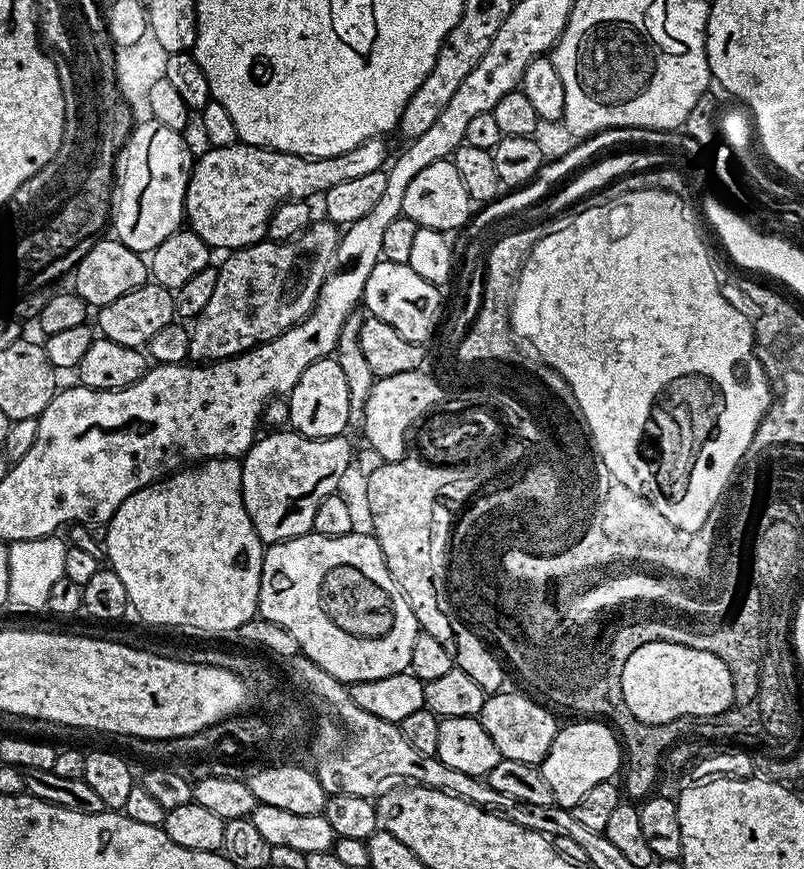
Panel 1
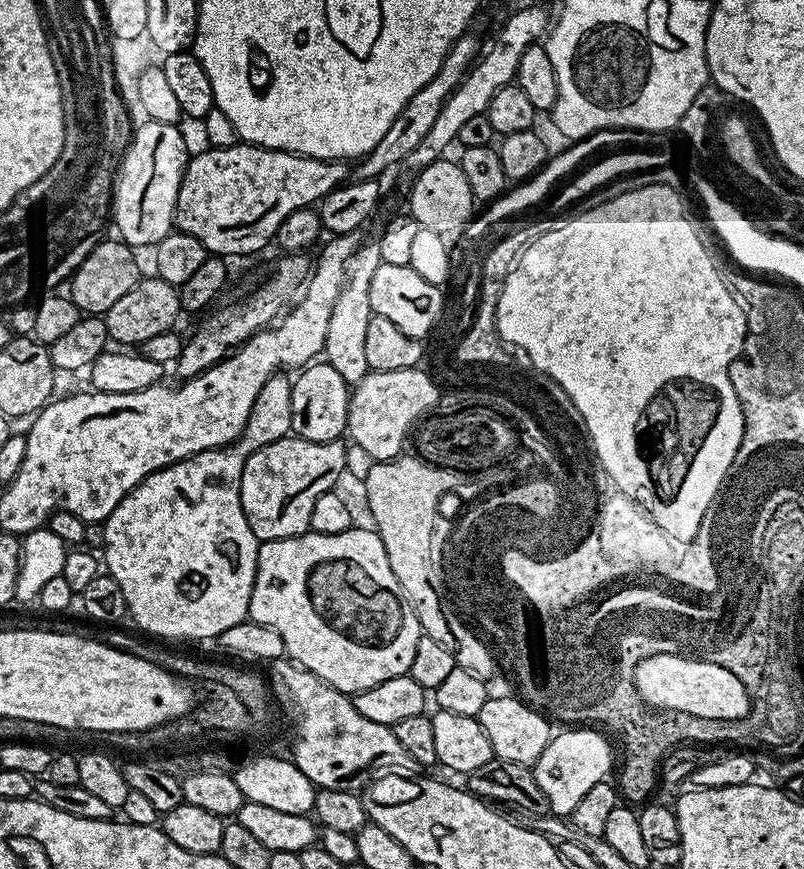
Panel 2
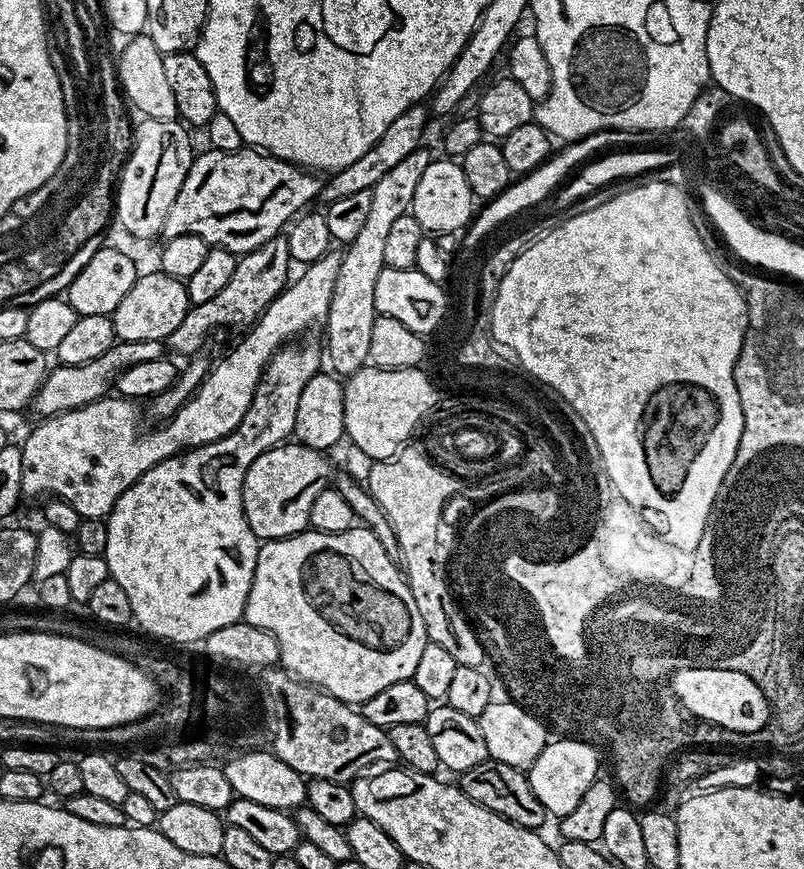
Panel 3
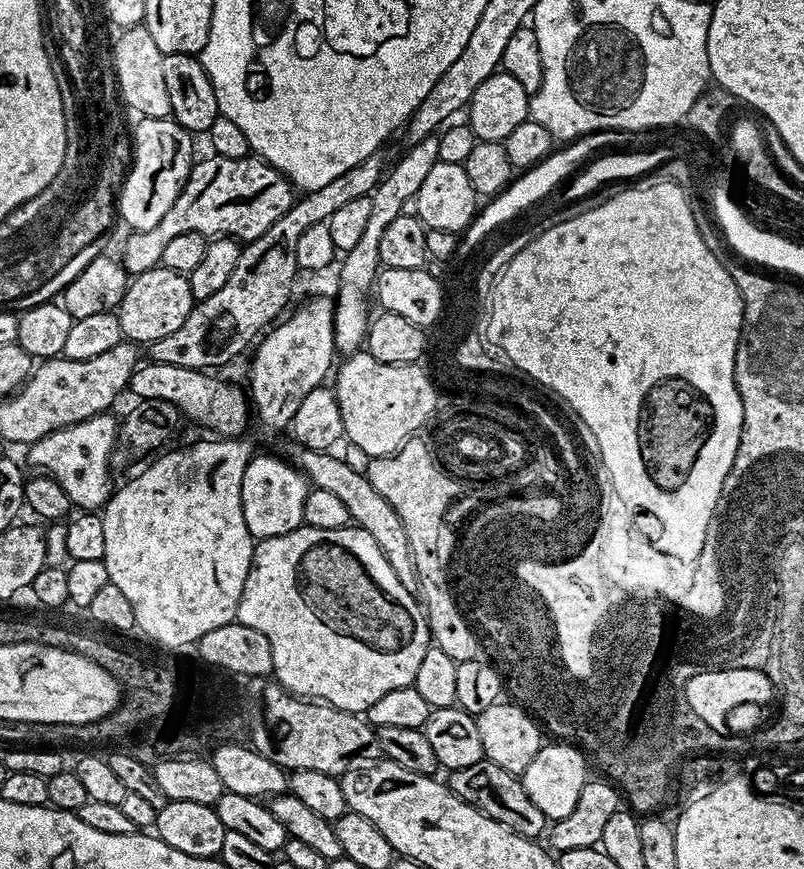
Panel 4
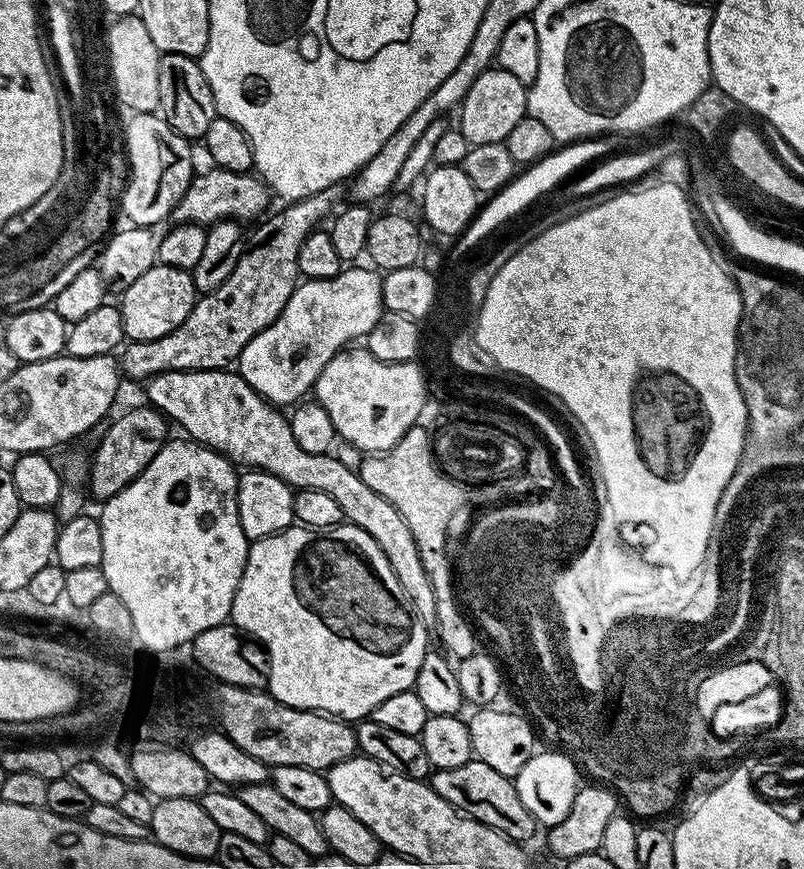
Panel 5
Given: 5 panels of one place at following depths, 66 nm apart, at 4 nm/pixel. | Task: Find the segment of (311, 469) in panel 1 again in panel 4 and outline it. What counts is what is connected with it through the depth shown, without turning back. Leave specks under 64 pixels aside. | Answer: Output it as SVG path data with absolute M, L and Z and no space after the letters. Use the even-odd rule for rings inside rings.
M253 455L242 474L242 518L257 541L290 534L304 524L304 507L310 491L308 479L287 459Z

